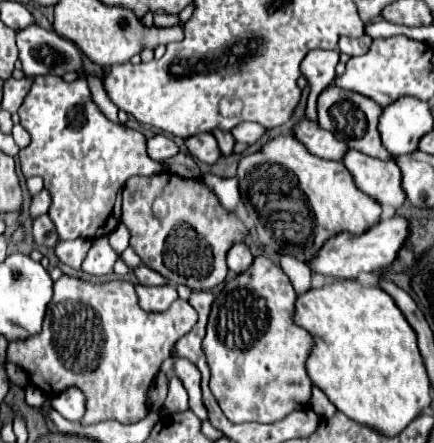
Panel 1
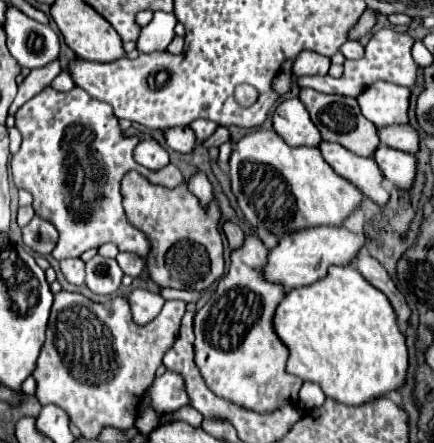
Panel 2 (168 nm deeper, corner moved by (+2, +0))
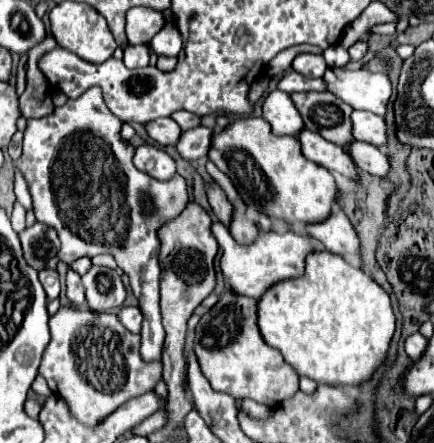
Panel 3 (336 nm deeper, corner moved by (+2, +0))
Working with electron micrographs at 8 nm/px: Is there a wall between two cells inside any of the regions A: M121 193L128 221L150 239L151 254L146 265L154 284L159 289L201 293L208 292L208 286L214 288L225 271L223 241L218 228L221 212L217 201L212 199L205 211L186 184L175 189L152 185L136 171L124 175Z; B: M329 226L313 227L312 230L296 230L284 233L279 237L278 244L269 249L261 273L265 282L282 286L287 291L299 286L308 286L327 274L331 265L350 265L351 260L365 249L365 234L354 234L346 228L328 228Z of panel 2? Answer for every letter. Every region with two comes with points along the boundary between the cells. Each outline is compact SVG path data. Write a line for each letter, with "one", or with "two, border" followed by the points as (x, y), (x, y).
A: one
B: one

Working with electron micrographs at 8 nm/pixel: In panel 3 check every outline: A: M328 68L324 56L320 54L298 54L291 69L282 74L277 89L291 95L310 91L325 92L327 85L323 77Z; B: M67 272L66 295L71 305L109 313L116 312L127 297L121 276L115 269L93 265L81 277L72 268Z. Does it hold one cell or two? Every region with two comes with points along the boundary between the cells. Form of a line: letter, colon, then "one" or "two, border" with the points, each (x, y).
A: two, border (291, 69), (293, 68), (307, 77), (322, 78)
B: two, border (81, 277), (80, 281), (84, 290), (85, 306)

